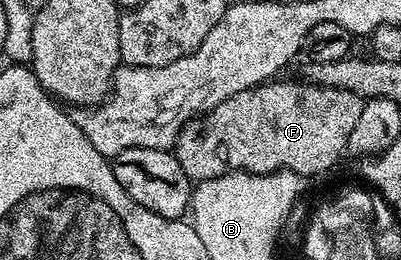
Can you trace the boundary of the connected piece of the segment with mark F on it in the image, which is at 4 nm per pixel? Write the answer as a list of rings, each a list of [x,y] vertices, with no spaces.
[[[271,80],[262,86],[254,86],[248,90],[237,92],[217,108],[213,108],[208,114],[202,115],[201,120],[192,120],[183,127],[179,137],[175,139],[173,153],[175,159],[181,164],[181,169],[185,171],[185,176],[189,176],[192,183],[198,184],[205,180],[213,180],[217,176],[230,174],[232,170],[244,170],[246,174],[272,174],[275,170],[291,170],[294,174],[310,176],[310,174],[323,174],[326,170],[331,170],[339,162],[339,157],[347,154],[347,145],[349,144],[349,135],[353,133],[353,128],[357,124],[357,119],[361,116],[361,108],[364,99],[358,98],[353,92],[347,92],[345,88],[333,88],[332,86],[319,86],[316,82],[300,80],[300,82],[279,82],[280,80]]]

